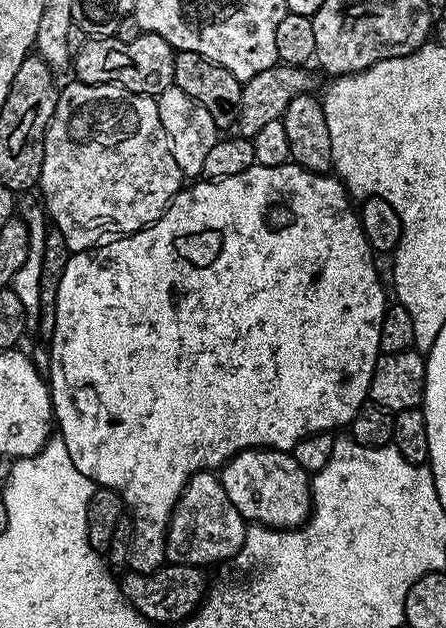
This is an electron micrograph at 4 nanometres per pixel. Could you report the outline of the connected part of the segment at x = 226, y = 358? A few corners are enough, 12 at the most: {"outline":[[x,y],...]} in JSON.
{"outline":[[188,184],[72,252],[53,421],[167,561],[187,480],[368,404],[349,191]]}

